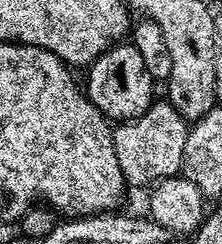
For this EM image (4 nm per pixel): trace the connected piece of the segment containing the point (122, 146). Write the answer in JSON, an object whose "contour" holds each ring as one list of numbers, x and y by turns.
{"contour":[[156,100,143,114,132,121,116,124,113,129,117,163,123,172,124,182,131,185,154,186,156,183,174,177,182,170,185,143,189,123,170,101]]}

